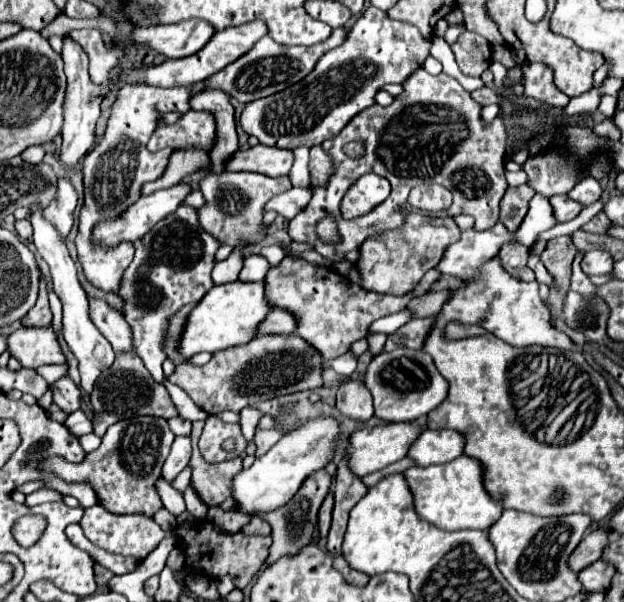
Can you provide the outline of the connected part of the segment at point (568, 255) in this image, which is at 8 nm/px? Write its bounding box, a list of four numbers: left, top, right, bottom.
[541,236,577,288]

